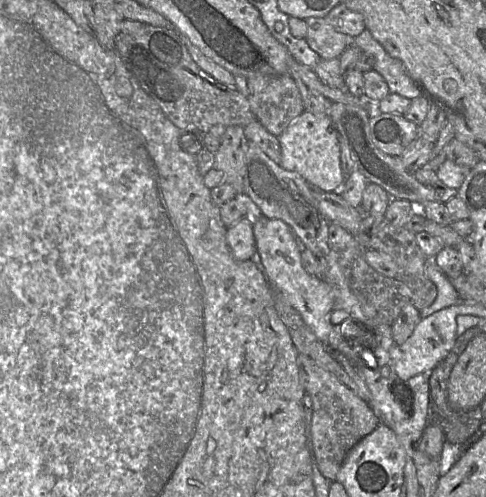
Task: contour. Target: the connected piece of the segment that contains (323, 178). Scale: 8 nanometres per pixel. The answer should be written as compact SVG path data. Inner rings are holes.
M304 110L279 137L282 160L280 165L299 174L312 188L337 192L345 182L341 170L341 147L338 132L328 116Z

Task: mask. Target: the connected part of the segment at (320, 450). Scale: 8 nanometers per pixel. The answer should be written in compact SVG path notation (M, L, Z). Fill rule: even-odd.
M299 354L298 367L309 402L313 456L321 474L328 480L335 481L350 450L371 433L380 424L380 420L366 401L310 357Z

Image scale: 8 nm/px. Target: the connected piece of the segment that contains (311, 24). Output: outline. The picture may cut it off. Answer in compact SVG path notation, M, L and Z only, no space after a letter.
M309 17L306 42L321 59L339 58L351 42L351 38L338 32L325 18Z

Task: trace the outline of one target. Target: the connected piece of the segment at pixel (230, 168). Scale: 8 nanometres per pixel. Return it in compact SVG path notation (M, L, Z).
M242 126L226 127L220 149L215 154L214 169L224 175L224 183L234 187L238 194L244 193L245 159L248 140Z

